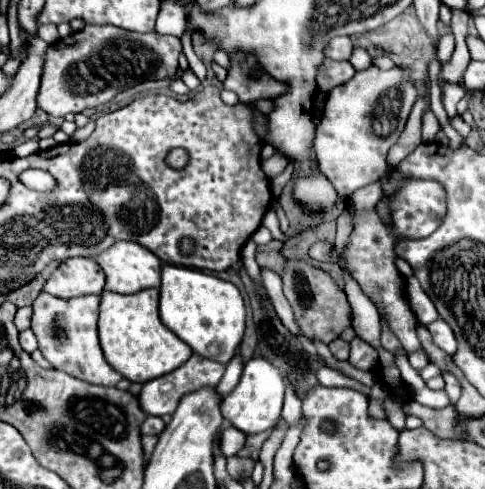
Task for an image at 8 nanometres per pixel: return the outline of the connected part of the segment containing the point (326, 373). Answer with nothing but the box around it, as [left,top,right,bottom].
[317,368,369,396]

